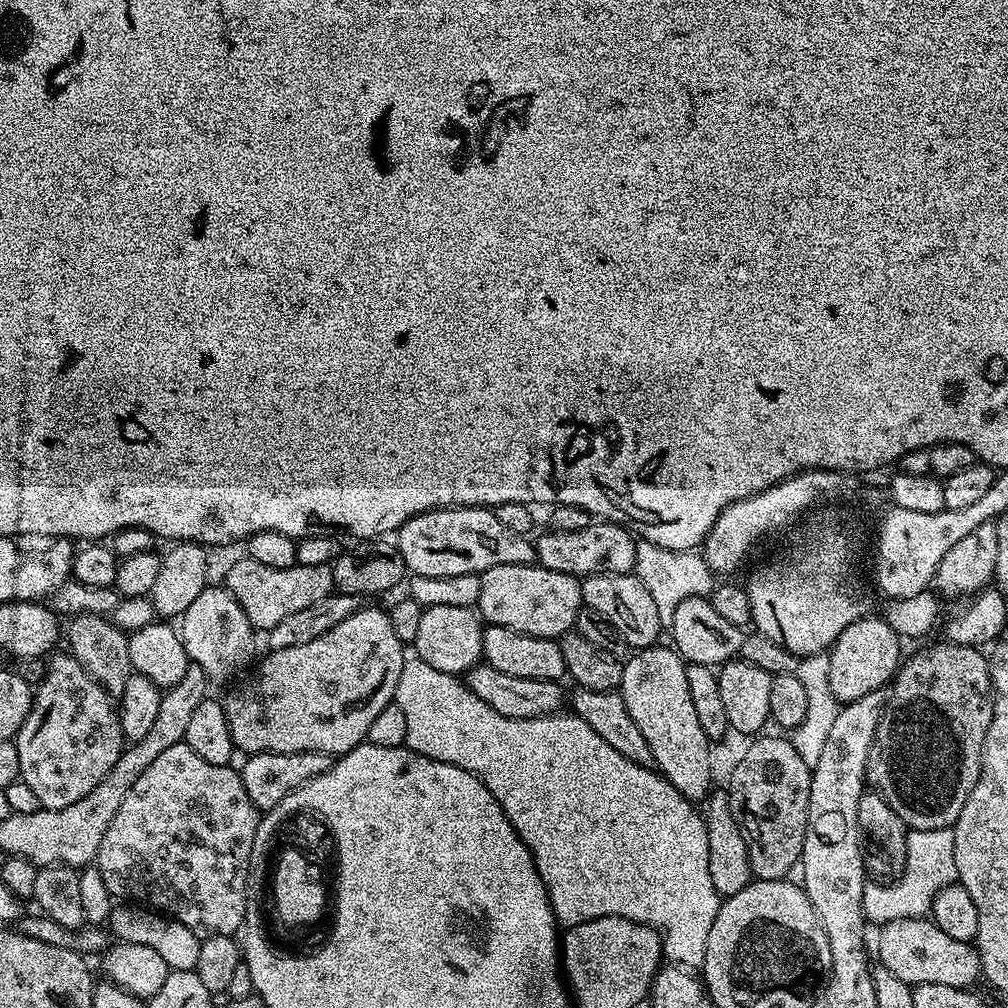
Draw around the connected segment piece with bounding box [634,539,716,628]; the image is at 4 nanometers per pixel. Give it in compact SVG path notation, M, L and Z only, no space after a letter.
M639 539L635 550L635 575L653 595L654 606L658 609L661 627L671 627L674 612L686 598L711 595L716 585L715 573L709 570L701 553L694 550L670 551L657 544Z

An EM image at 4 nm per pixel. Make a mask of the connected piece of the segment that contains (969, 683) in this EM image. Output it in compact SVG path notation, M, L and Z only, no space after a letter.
M943 643L924 648L901 663L891 681L888 704L880 714L876 740L868 755L867 783L890 802L894 814L912 830L951 828L956 823L980 777L984 743L992 721L987 655L971 644Z

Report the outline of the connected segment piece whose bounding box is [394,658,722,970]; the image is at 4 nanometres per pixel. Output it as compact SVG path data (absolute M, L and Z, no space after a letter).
M419 658L405 659L402 666L402 674L398 674L398 686L394 702L402 709L402 715L406 717L406 747L412 752L422 754L431 760L446 762L450 766L458 766L470 774L474 774L494 794L498 806L506 814L506 818L514 826L514 830L522 838L522 842L530 850L534 866L544 883L544 889L548 895L548 905L556 916L557 925L573 928L582 922L592 921L599 916L624 917L630 921L650 925L661 935L664 955L673 965L683 966L689 970L703 969L706 958L706 938L710 934L710 928L717 917L722 900L714 890L714 884L710 879L708 869L708 843L706 842L706 826L704 817L698 811L693 801L684 799L670 782L660 775L659 771L643 764L630 762L630 758L622 758L614 746L610 746L582 722L575 714L553 714L539 716L538 718L506 718L498 714L478 694L468 689L467 683L460 676L451 676L442 670L434 670L430 662Z

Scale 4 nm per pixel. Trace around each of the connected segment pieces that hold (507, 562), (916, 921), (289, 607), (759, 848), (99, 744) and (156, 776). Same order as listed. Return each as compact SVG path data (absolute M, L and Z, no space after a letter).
M435 508L407 520L394 533L396 549L402 554L404 567L412 576L446 578L454 574L479 574L494 566L518 566L536 563L536 545L528 536L514 534L491 508Z
M915 916L891 920L879 929L876 952L879 963L898 974L902 982L913 986L918 984L937 984L971 989L977 979L981 979L980 953L969 941L950 938L943 930L933 924L931 919Z
M247 558L236 560L229 566L226 588L241 604L246 618L256 630L278 626L282 618L298 610L306 610L306 606L314 606L314 602L322 602L322 598L331 596L334 591L332 569L329 565L302 566L297 563L286 570L274 570L270 566L262 566L262 562Z
M760 734L756 740L740 756L740 761L732 768L732 777L728 780L726 791L730 810L734 814L734 822L738 822L738 830L742 830L742 838L746 838L746 850L750 858L752 875L757 880L783 880L800 862L802 846L806 838L806 818L810 810L810 782L812 770L802 754L792 745L791 739L780 736L764 736Z
M53 655L47 661L44 680L34 688L32 709L14 737L18 746L20 780L34 790L41 808L50 810L58 810L78 802L78 798L86 798L86 794L90 794L90 790L94 790L106 774L110 774L114 762L118 762L126 747L120 714L113 697L72 655L63 655Z
M183 742L170 746L163 754L154 758L150 765L130 786L130 794L122 798L122 806L118 806L118 814L114 814L114 822L110 822L110 830L102 837L102 846L98 846L98 854L94 861L94 868L100 871L100 880L104 888L120 902L131 902L137 906L153 909L173 920L182 922L194 934L201 938L206 936L230 936L235 937L244 927L244 915L246 914L246 902L248 901L248 870L252 863L252 847L254 846L254 834L260 825L261 813L250 802L250 794L246 794L246 786L242 786L242 778L238 772L228 768L227 764L215 764L206 762L190 746Z

